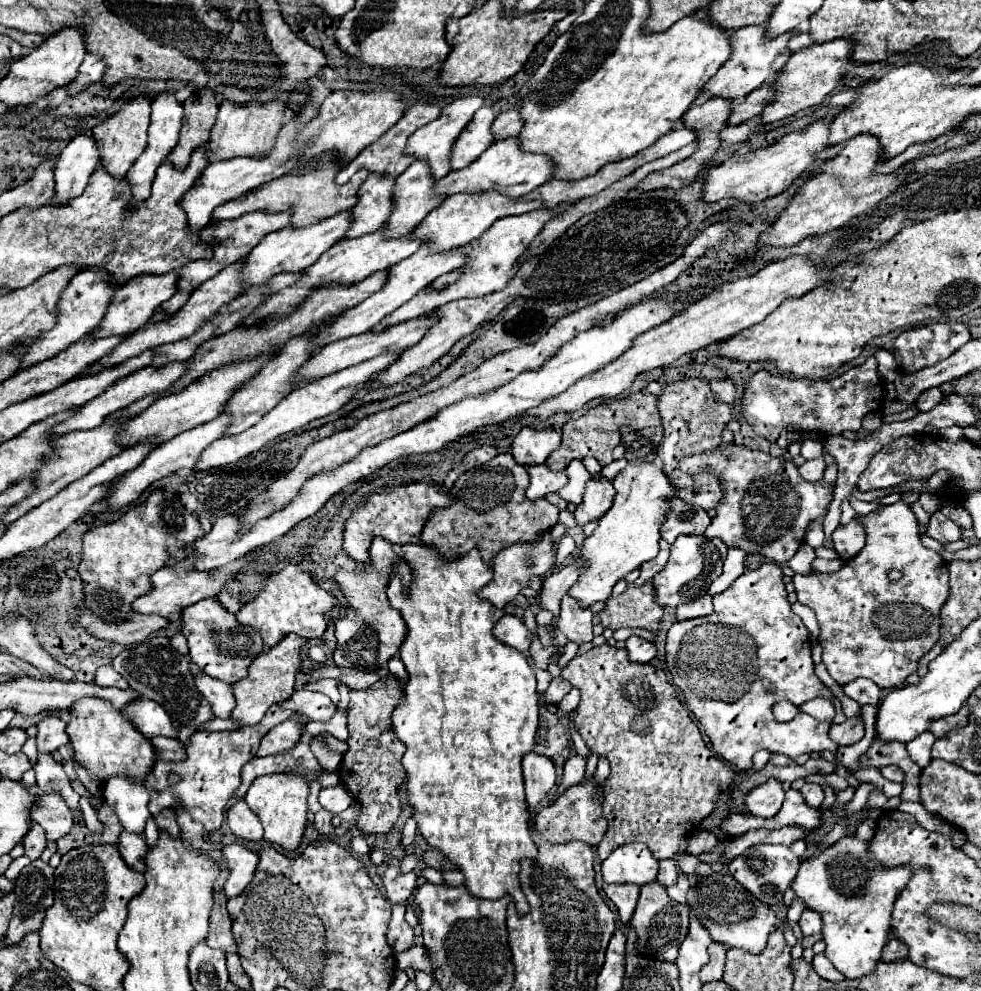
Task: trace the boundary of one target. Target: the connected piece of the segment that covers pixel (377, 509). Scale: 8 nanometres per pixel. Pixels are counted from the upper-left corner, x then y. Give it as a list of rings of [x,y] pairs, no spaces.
[[[425,479],[421,483],[411,483],[401,489],[393,489],[389,493],[375,493],[355,509],[355,513],[345,523],[343,533],[343,549],[349,557],[353,557],[357,563],[369,565],[369,547],[375,537],[383,537],[389,543],[395,545],[407,545],[407,543],[419,543],[421,531],[431,517],[433,509],[449,507],[453,499],[447,493],[437,493],[431,479]]]

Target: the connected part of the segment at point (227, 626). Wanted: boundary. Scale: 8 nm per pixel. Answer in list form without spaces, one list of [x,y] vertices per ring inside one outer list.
[[[215,599],[199,601],[183,611],[183,629],[181,633],[187,637],[189,643],[189,655],[191,661],[197,663],[205,675],[225,681],[229,685],[241,681],[247,677],[247,669],[251,661],[263,651],[261,637],[255,633],[255,629],[237,623],[235,615],[225,611]]]

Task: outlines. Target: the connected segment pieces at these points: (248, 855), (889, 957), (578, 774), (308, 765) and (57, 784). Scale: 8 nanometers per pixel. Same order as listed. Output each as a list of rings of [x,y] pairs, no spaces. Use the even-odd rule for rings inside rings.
[[[225,845],[223,847],[223,855],[227,859],[229,865],[229,879],[225,883],[225,895],[227,899],[233,899],[237,895],[241,895],[245,891],[245,887],[251,883],[257,863],[259,863],[259,855],[251,853],[249,849],[245,849],[243,845]]]
[[[891,939],[885,943],[883,953],[881,953],[883,961],[899,961],[899,959],[907,959],[907,951],[905,945],[899,939]]]
[[[576,755],[568,760],[564,765],[564,772],[560,787],[551,797],[551,805],[557,801],[557,797],[570,785],[578,784],[585,776],[587,761],[580,755]]]
[[[299,743],[293,751],[287,751],[285,755],[269,755],[269,757],[255,757],[241,769],[241,785],[233,791],[235,799],[245,799],[247,789],[251,783],[269,773],[291,773],[299,775],[309,783],[309,813],[317,813],[321,809],[317,795],[321,791],[319,781],[315,777],[321,773],[321,765],[311,753],[307,743]]]
[[[39,755],[39,761],[35,763],[35,773],[37,773],[37,787],[39,795],[47,793],[59,793],[67,807],[73,813],[73,821],[83,825],[81,817],[81,807],[79,807],[79,795],[73,791],[69,777],[63,771],[63,765],[57,763],[51,755]]]

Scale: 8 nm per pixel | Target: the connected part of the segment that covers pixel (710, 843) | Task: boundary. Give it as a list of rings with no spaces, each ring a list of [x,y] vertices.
[[[695,831],[687,837],[687,853],[691,855],[701,855],[707,853],[709,849],[713,849],[719,843],[719,839],[711,833],[711,831]]]

